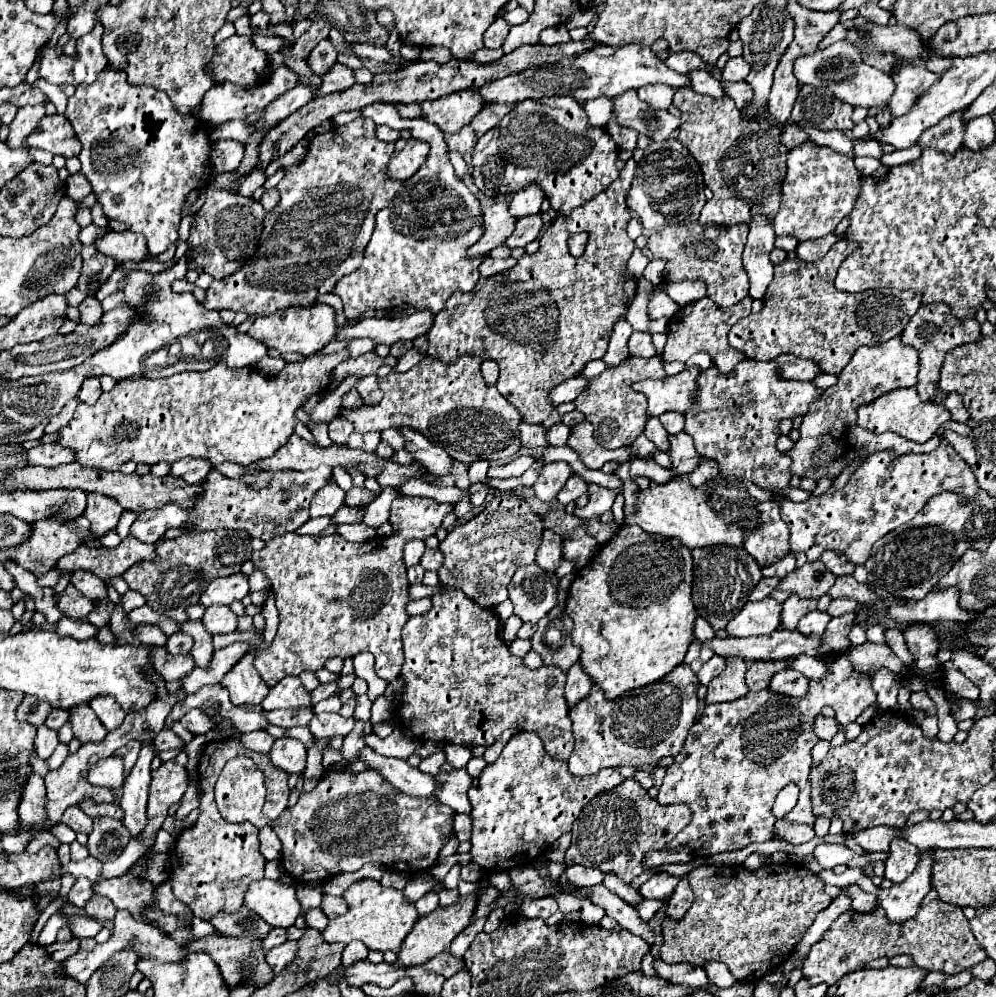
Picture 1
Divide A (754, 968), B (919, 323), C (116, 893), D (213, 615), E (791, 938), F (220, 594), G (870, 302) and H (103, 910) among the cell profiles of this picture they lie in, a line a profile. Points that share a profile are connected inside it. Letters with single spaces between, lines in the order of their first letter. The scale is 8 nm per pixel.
A E
B
C
D
F
G
H

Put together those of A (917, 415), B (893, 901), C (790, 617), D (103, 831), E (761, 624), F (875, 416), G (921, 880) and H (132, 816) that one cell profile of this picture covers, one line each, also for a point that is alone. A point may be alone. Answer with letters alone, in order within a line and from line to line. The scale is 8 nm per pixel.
A F
B G
C
D
E
H

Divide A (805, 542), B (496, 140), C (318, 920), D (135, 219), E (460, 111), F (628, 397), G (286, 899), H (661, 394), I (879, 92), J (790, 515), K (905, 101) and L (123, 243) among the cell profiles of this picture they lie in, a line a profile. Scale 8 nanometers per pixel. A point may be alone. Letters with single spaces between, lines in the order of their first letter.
A J
B
C
D
E
F
G
H
I
K
L

